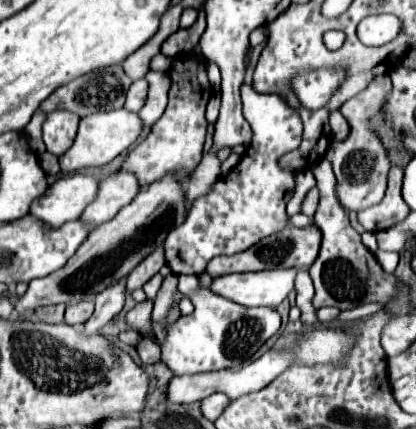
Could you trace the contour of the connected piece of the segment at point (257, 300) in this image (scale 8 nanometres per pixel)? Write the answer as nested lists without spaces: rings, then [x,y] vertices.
[[[296,268],[284,270],[264,270],[246,274],[228,274],[224,278],[214,278],[212,290],[242,306],[268,306],[276,308],[294,290]]]

